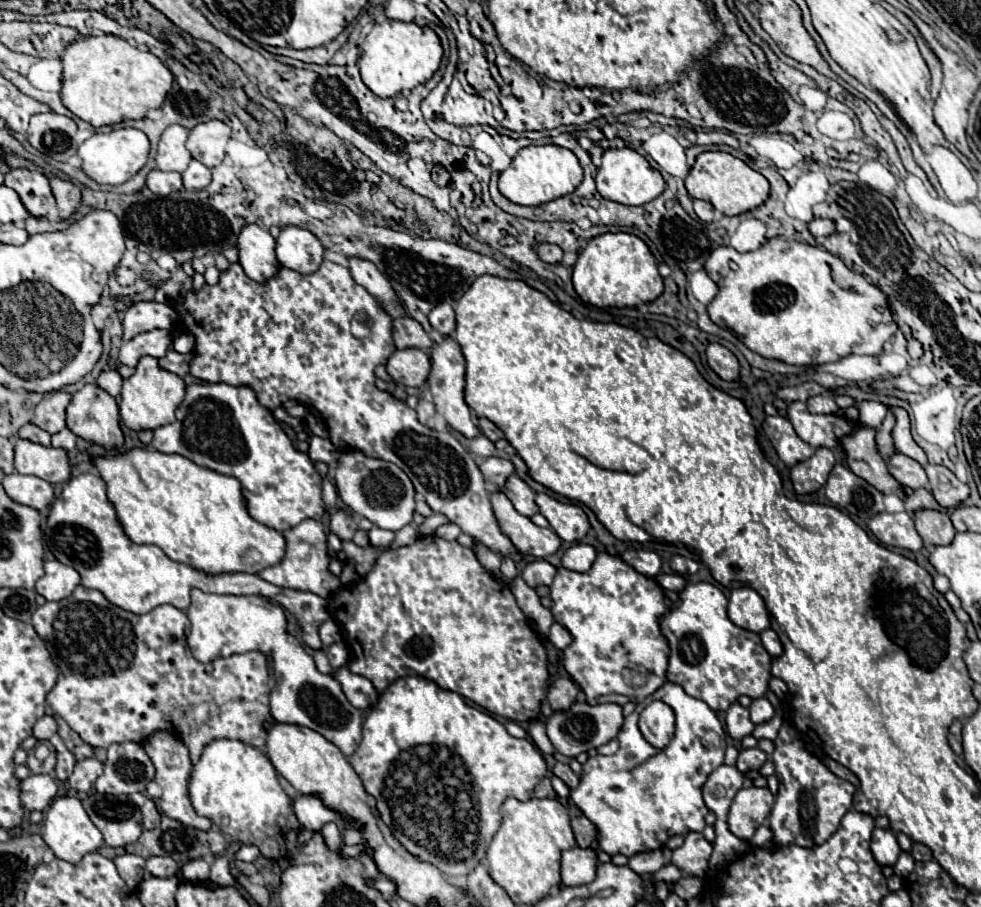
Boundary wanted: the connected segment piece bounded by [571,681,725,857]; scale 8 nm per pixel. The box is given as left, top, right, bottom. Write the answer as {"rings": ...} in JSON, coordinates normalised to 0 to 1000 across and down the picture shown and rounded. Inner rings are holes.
{"rings":[[[678,751],[670,764],[651,775],[649,782],[637,791],[629,815],[633,821],[631,828],[623,835],[600,835],[594,843],[590,868],[582,872],[582,883],[609,910],[611,936],[621,943],[633,940],[645,945],[655,938],[678,934],[680,925],[686,921],[698,923],[702,916],[717,916],[723,892],[717,885],[715,868],[739,835],[739,806],[723,777],[702,768],[692,755]],[[666,771],[678,773],[690,788],[690,815],[684,815],[676,828],[664,824],[649,802],[655,777]],[[723,806],[735,813],[731,821],[719,817]]]}

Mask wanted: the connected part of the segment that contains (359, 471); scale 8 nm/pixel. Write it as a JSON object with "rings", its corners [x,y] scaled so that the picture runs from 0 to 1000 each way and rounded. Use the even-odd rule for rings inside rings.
{"rings":[[[354,497],[346,504],[346,515],[341,521],[341,535],[348,550],[368,570],[374,570],[388,583],[407,585],[421,574],[423,566],[423,539],[417,526],[401,510],[378,506],[368,497]]]}

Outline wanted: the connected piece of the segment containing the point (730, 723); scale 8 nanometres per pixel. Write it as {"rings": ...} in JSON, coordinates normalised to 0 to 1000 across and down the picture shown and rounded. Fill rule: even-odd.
{"rings":[[[747,775],[741,786],[739,786],[739,799],[741,799],[741,806],[747,815],[757,815],[761,810],[768,808],[770,799],[768,795],[764,795],[764,784],[759,779],[755,779],[753,775]]]}

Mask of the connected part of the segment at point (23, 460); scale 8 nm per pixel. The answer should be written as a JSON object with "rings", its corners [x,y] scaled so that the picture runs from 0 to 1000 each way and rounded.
{"rings":[[[28,484],[15,486],[15,517],[21,524],[36,524],[50,533],[64,533],[72,524],[64,495],[44,493]]]}

